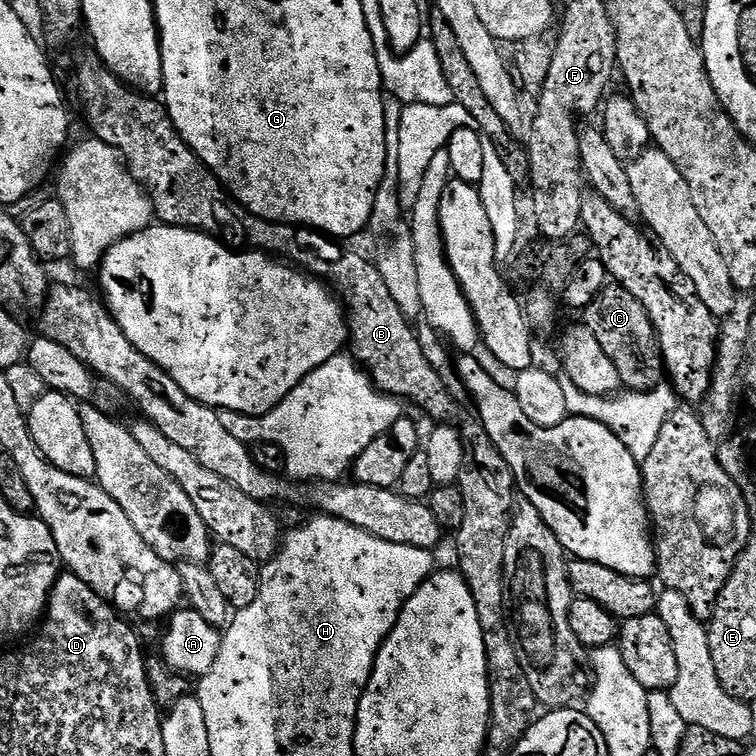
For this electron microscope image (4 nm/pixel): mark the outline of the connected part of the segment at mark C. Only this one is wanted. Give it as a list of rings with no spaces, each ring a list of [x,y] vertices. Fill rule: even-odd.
[[[605,286],[582,312],[582,323],[598,340],[606,358],[614,364],[625,389],[645,393],[659,386],[665,379],[664,359],[654,326],[638,298],[619,286]]]

